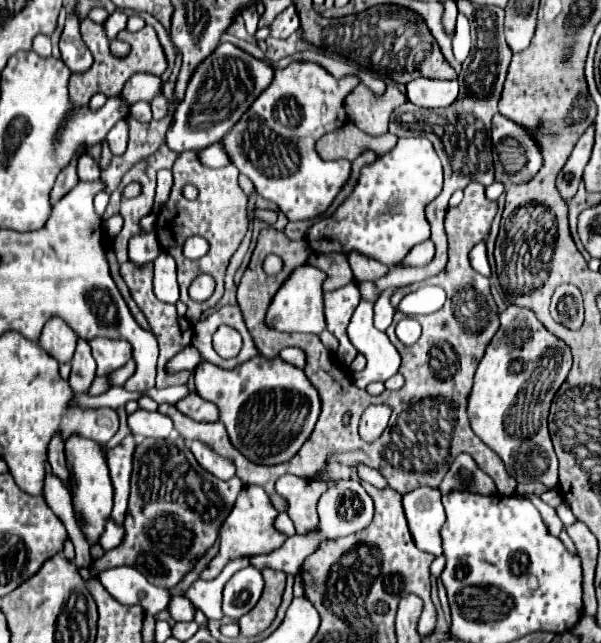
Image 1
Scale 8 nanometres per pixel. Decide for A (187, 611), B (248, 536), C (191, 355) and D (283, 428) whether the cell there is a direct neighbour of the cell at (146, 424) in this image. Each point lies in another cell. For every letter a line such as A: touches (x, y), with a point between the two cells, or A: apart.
A: apart
B: apart
C: apart
D: apart

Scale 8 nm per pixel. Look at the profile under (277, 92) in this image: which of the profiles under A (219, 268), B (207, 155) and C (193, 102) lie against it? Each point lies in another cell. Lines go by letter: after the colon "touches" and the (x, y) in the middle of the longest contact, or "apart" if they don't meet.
A: touches (236, 168)
B: touches (226, 152)
C: touches (251, 105)

